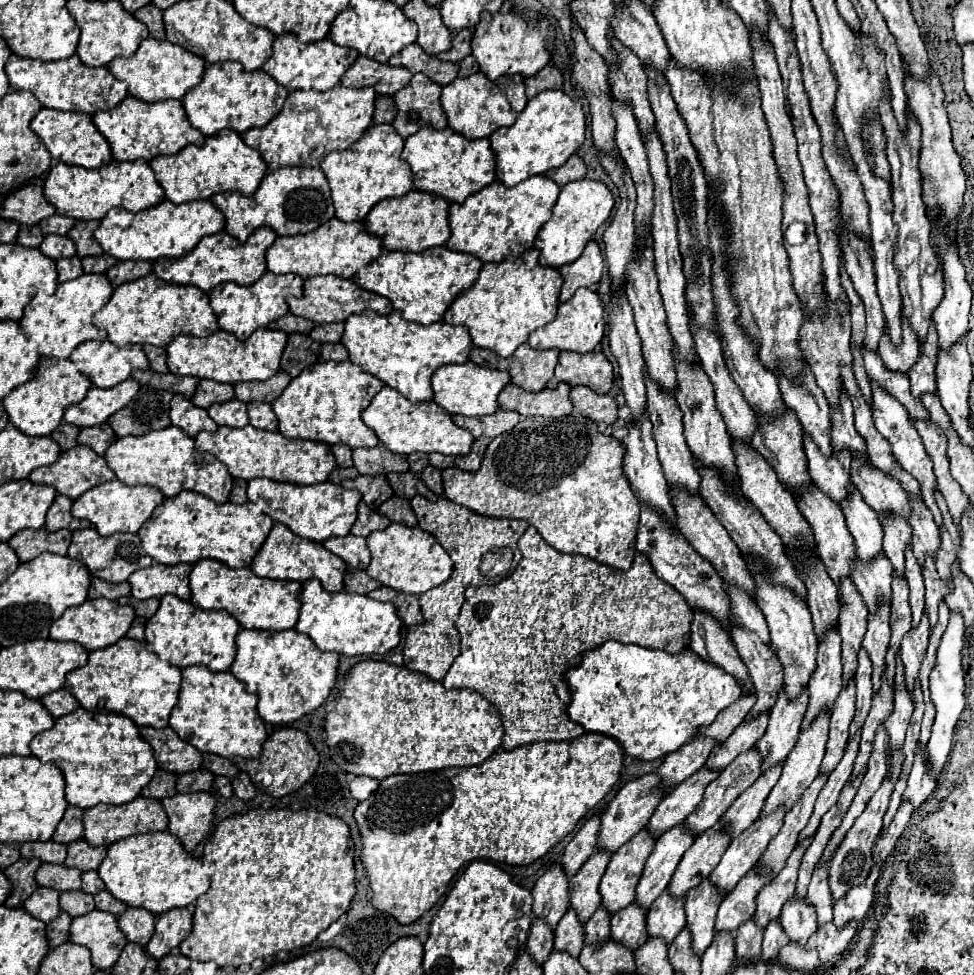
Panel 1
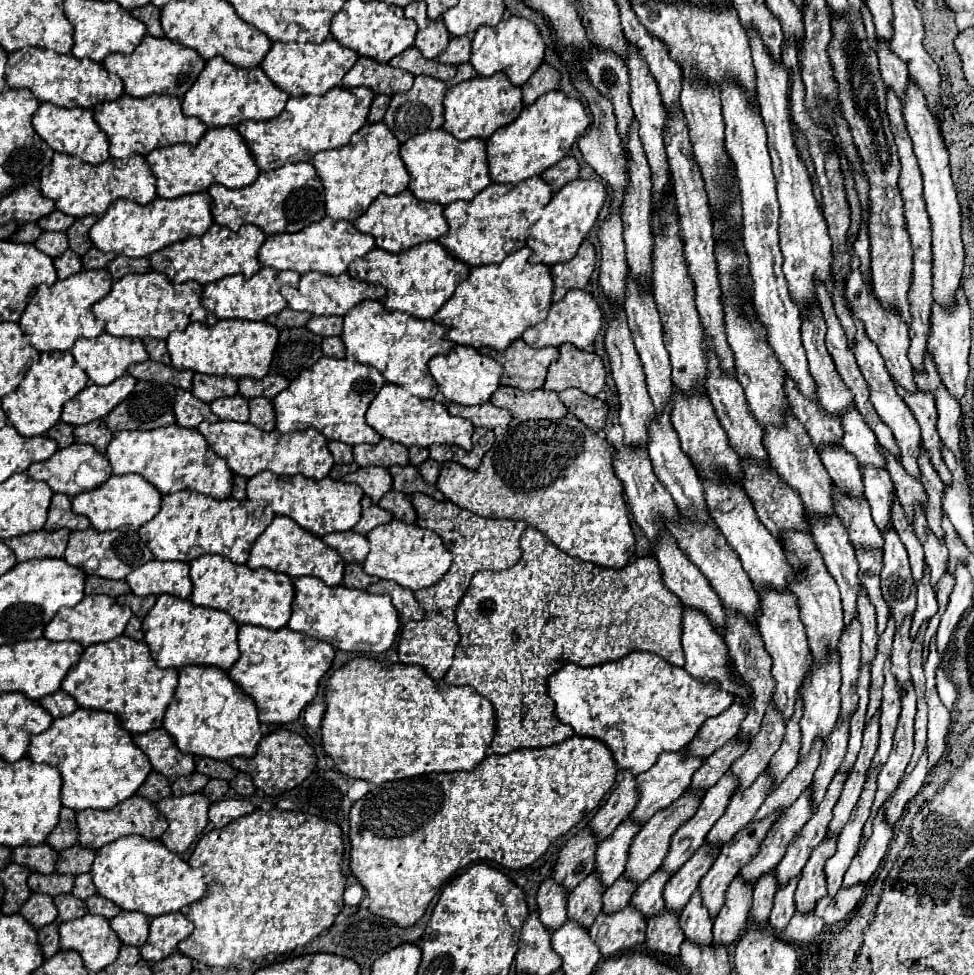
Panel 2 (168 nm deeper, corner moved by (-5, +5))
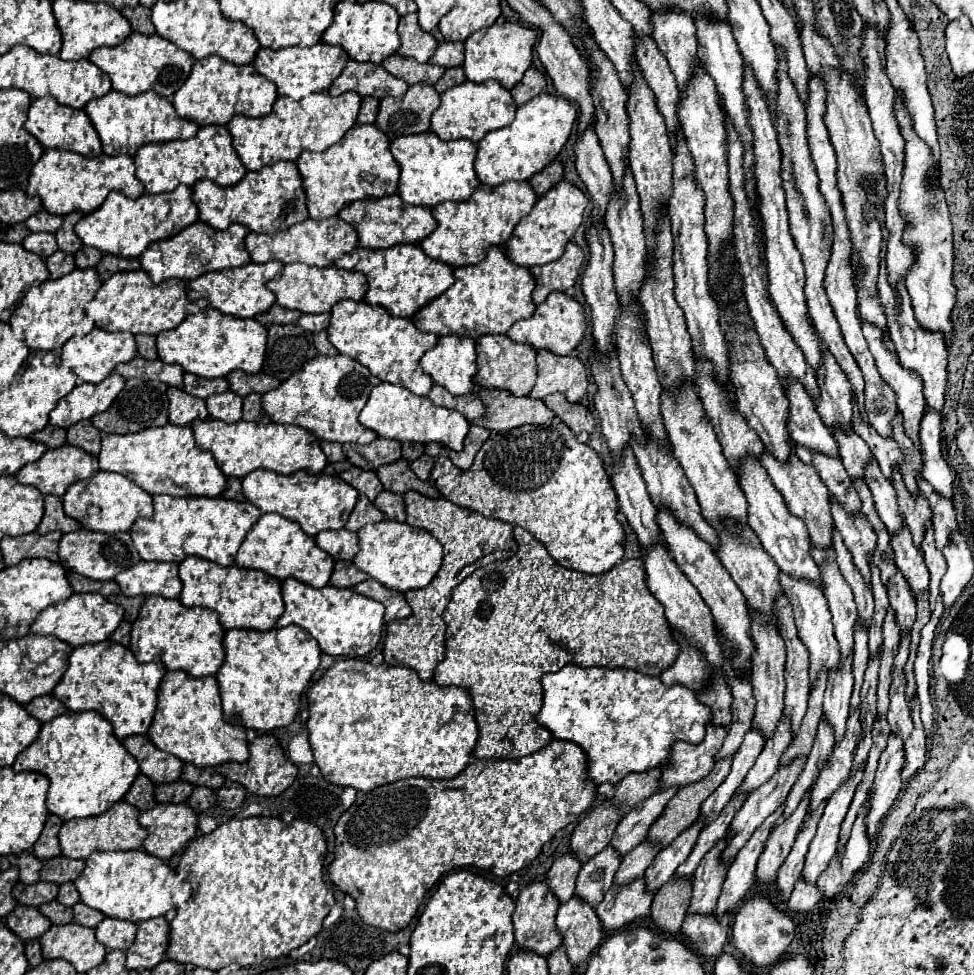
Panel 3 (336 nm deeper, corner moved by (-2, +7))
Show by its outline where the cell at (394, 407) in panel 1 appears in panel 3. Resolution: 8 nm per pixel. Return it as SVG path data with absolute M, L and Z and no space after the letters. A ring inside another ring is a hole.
M381 382L379 386L373 388L365 408L359 414L359 422L383 438L393 438L399 442L409 440L409 442L421 442L421 444L439 442L449 446L455 452L463 450L463 440L469 432L469 422L455 410L435 406L433 402L429 402L429 398L409 394L409 390L397 384L387 384L387 382Z

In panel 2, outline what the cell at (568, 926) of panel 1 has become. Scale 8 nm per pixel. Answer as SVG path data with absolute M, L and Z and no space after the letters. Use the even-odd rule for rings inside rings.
M594 874L584 878L568 894L568 920L580 922L580 926L588 930L602 910L602 894L604 888L600 888L600 882Z

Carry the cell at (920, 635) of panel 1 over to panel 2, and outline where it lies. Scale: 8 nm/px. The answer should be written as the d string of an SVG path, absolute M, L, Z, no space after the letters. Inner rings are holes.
M924 568L924 578L918 582L918 606L912 618L912 638L918 634L922 622L930 620L936 612L938 612L938 604L936 604L936 594L930 586L930 570Z

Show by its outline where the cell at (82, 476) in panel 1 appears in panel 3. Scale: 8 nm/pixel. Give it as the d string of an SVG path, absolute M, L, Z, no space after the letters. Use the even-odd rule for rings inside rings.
M61 446L47 450L37 462L25 464L17 472L17 482L35 486L43 496L63 496L73 482L85 480L95 474L95 458L81 448Z

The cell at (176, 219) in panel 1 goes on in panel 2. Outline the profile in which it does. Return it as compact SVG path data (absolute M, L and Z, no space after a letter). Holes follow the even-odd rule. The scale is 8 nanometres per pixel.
M208 192L186 194L174 200L156 198L146 206L120 198L112 202L108 212L92 226L90 238L102 252L114 252L128 258L144 258L170 244L182 242L184 238L202 236L212 224L212 198Z

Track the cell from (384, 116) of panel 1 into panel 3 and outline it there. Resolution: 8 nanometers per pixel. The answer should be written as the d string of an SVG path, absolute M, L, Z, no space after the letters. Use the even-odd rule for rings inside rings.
M363 98L361 110L359 110L359 116L357 116L357 124L373 124L377 110L379 110L377 98Z

